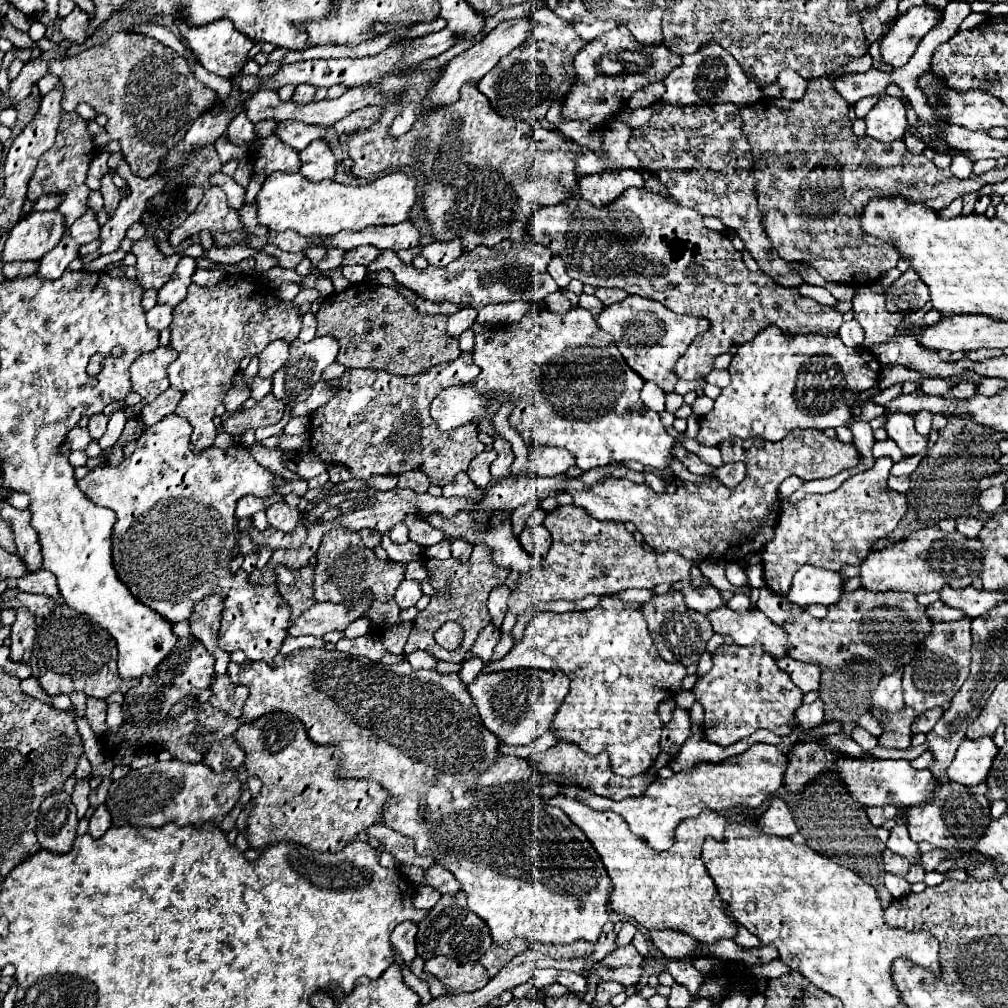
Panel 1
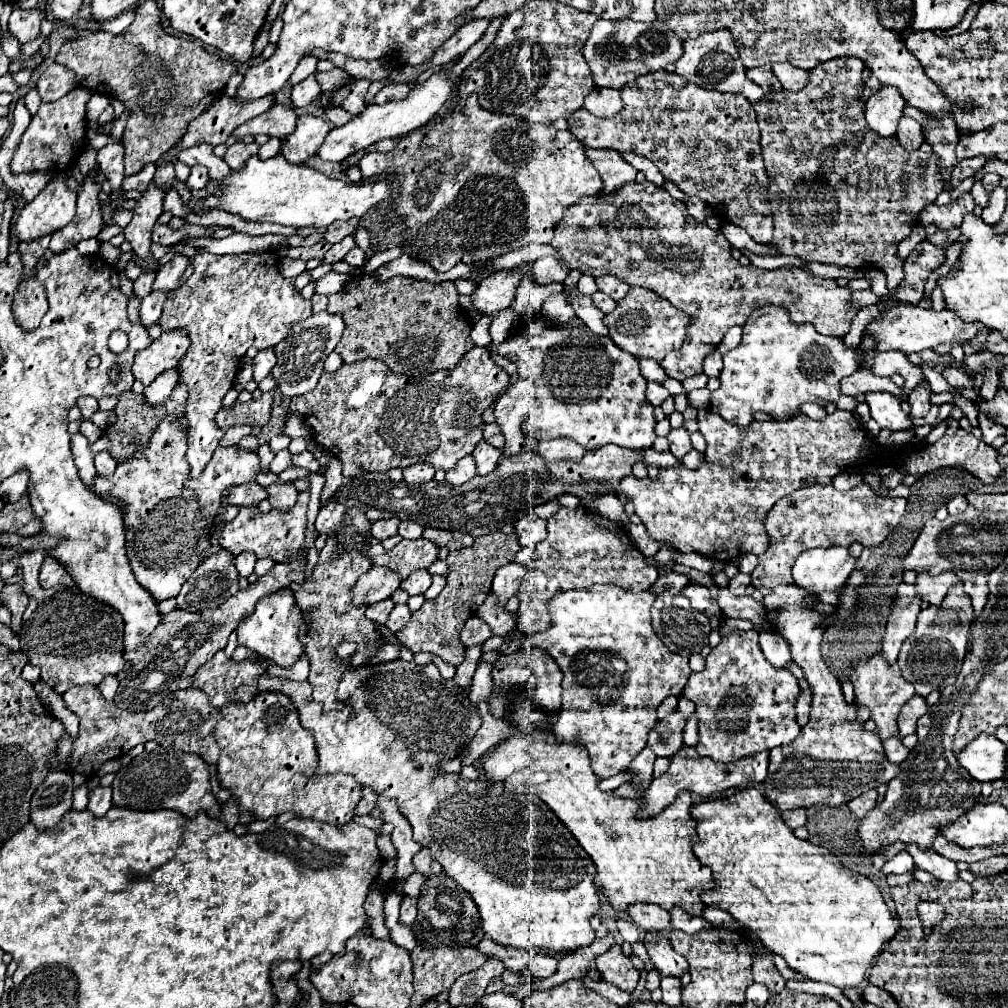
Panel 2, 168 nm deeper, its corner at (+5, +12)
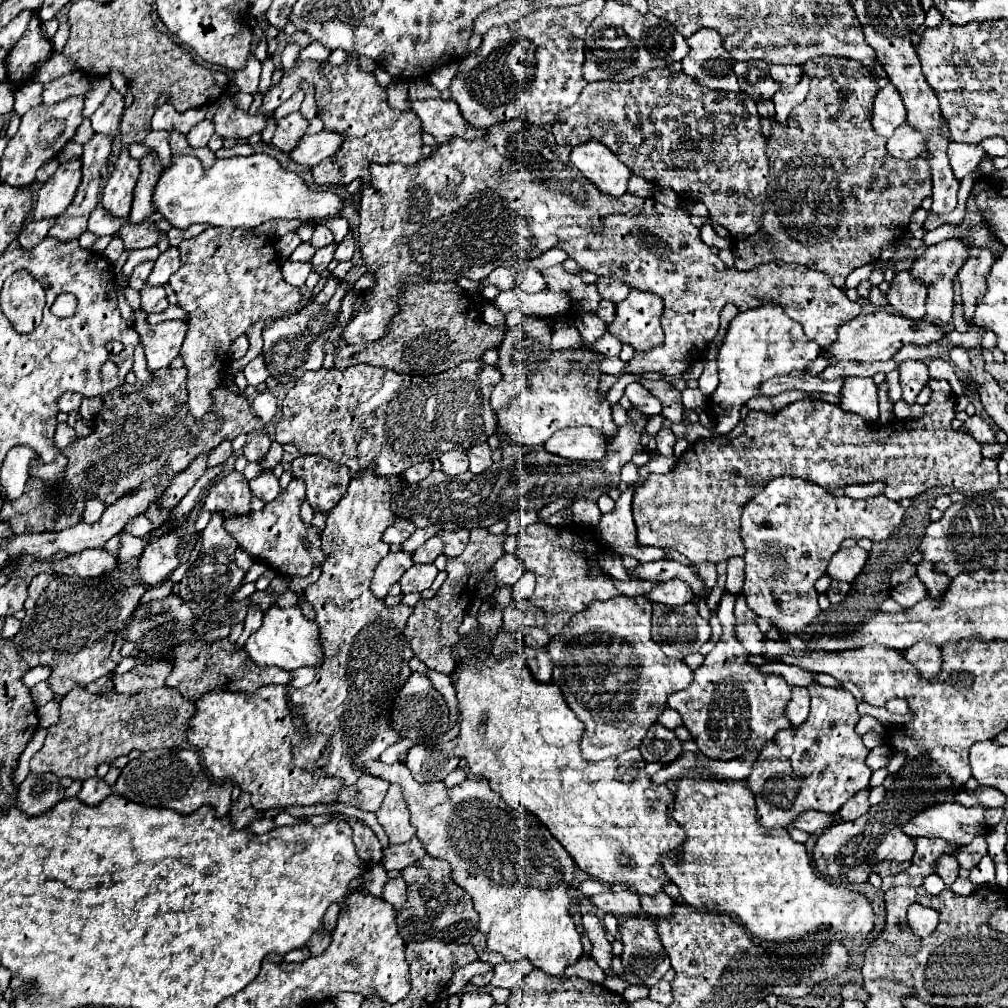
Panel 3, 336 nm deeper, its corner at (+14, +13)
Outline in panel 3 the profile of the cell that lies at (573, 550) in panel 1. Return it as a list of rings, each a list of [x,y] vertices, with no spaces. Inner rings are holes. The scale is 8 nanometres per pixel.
[[[542,521],[526,527],[518,535],[516,555],[524,561],[526,569],[536,573],[536,589],[530,597],[530,603],[544,609],[546,625],[542,627],[550,635],[558,635],[566,621],[574,613],[580,613],[590,601],[608,601],[618,595],[616,587],[610,581],[610,575],[604,573],[596,561],[602,547],[594,537],[584,539],[584,531],[576,525],[570,527],[548,527]]]

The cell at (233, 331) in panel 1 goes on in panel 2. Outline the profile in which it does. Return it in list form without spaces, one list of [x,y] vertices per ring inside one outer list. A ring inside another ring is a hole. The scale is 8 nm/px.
[[[199,250],[199,254],[193,260],[193,274],[181,284],[179,288],[171,290],[165,300],[165,310],[159,320],[159,326],[163,332],[167,330],[183,330],[187,332],[191,340],[191,348],[187,354],[179,360],[179,384],[185,384],[189,388],[187,398],[187,422],[189,422],[189,440],[187,440],[187,462],[191,466],[191,476],[197,478],[205,464],[211,460],[215,448],[219,446],[219,440],[223,436],[223,430],[215,424],[215,414],[221,408],[223,396],[233,388],[237,366],[241,364],[245,352],[249,346],[255,346],[257,350],[275,346],[283,338],[289,336],[289,330],[311,316],[311,302],[301,298],[301,294],[295,290],[291,278],[283,278],[279,274],[279,258],[273,252],[261,252],[261,254],[229,254],[229,256],[213,256],[209,252]]]

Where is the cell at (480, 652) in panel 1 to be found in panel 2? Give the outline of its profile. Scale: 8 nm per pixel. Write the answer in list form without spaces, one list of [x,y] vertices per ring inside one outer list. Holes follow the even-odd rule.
[[[495,594],[487,596],[487,600],[479,606],[477,616],[491,628],[493,636],[505,636],[517,624],[517,614],[511,616],[509,612],[505,612],[505,608],[497,604]]]

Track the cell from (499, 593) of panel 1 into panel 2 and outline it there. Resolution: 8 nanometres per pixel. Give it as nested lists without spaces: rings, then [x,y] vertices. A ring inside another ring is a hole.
[[[511,562],[511,564],[505,564],[497,570],[495,578],[493,578],[493,586],[491,586],[491,592],[497,596],[499,600],[499,606],[505,606],[507,600],[517,592],[521,580],[523,580],[523,574],[525,574],[525,568]]]

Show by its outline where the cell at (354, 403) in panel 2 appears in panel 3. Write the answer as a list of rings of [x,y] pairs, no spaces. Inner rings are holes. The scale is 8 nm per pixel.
[[[464,361],[458,367],[422,377],[400,375],[392,369],[354,365],[346,371],[318,369],[306,373],[282,401],[282,419],[275,425],[274,439],[278,443],[292,443],[300,455],[324,455],[334,463],[346,465],[356,477],[360,469],[376,465],[376,473],[384,477],[402,475],[408,467],[422,461],[436,461],[446,451],[468,451],[476,443],[486,441],[496,433],[496,413],[490,407],[490,393],[502,379],[500,371],[484,361]]]

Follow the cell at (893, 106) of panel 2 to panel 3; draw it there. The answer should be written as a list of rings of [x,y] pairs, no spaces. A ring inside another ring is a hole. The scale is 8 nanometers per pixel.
[[[892,83],[882,87],[874,99],[874,111],[872,111],[872,127],[882,137],[892,137],[894,129],[902,125],[904,119],[904,105],[902,97],[898,97],[898,91]]]

